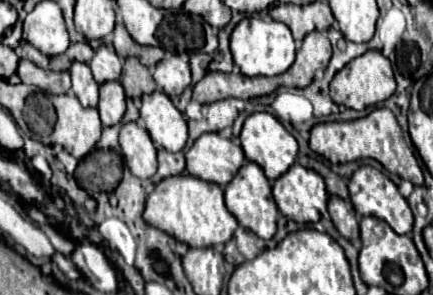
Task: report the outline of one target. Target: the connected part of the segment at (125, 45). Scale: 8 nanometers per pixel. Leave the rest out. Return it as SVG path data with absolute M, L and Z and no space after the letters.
M117 23L117 25L115 25L115 31L113 31L113 47L115 47L115 51L117 51L117 55L119 55L121 59L125 59L125 57L145 59L145 55L147 55L147 47L137 45L137 43L129 37L129 33L127 33L127 29L125 29L123 23Z

